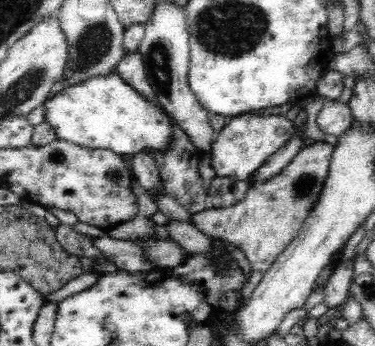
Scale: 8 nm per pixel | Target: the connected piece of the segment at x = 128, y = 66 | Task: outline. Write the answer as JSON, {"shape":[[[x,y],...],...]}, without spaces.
{"shape":[[[140,53],[127,55],[125,59],[119,61],[116,69],[117,73],[127,82],[127,85],[134,86],[148,102],[153,102],[155,105],[161,106],[146,76],[145,65],[143,65]]]}

